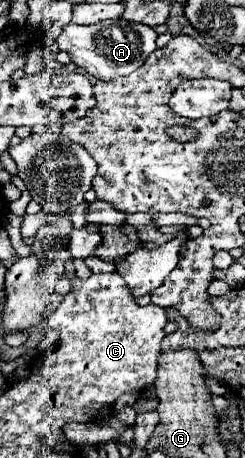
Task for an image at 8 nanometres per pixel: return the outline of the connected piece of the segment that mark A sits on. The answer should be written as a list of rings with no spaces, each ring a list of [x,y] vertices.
[[[107,19],[97,25],[73,25],[73,23],[67,25],[59,35],[57,45],[61,51],[67,51],[73,63],[83,67],[91,77],[109,81],[139,69],[145,63],[145,59],[157,49],[155,41],[157,41],[157,33],[153,27],[133,21]]]

